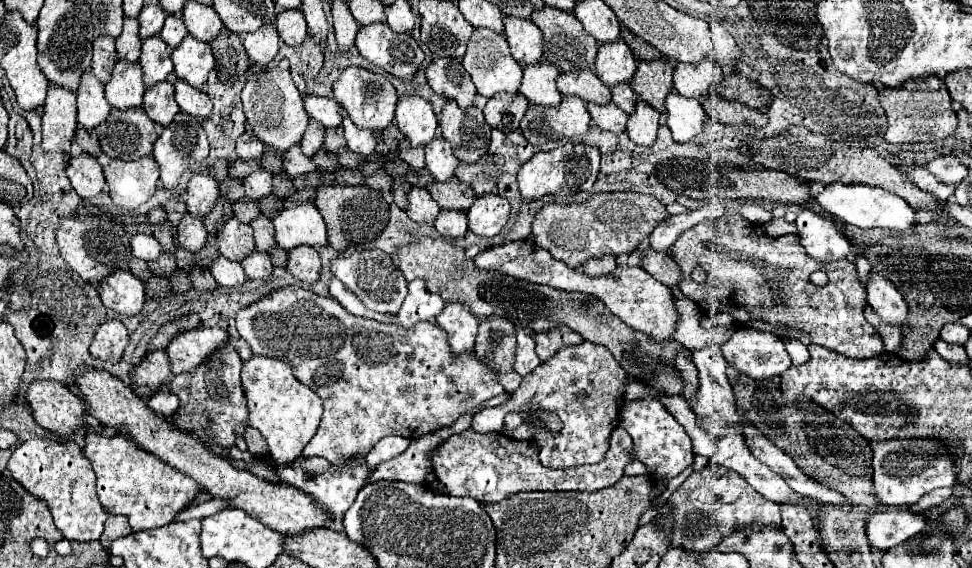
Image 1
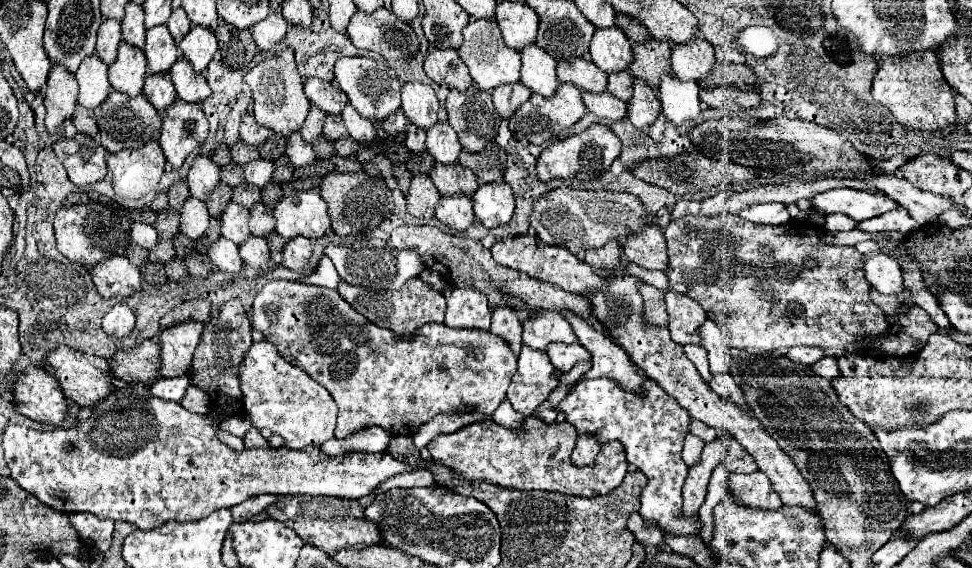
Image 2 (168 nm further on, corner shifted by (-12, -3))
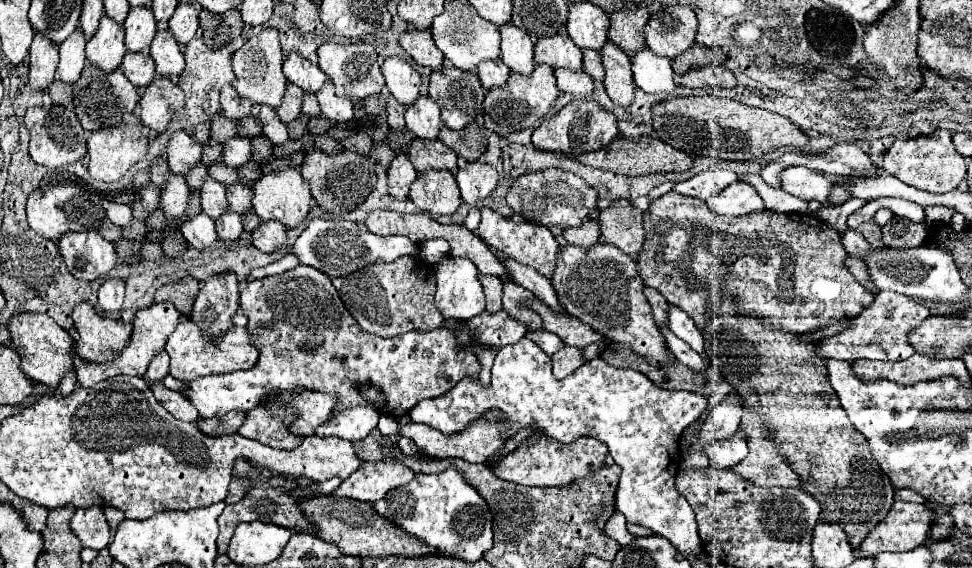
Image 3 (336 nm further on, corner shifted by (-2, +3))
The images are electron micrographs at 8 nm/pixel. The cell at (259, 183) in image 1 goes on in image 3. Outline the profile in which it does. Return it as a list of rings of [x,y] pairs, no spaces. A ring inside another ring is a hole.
[[[233,136],[223,144],[223,162],[231,168],[239,168],[251,158],[251,142],[249,138]]]

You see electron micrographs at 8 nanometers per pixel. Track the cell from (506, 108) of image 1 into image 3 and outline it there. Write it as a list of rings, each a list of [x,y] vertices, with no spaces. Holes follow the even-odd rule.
[[[483,60],[483,64],[479,64],[477,68],[477,76],[483,88],[489,90],[495,86],[503,86],[507,82],[509,68],[503,64],[503,60]]]

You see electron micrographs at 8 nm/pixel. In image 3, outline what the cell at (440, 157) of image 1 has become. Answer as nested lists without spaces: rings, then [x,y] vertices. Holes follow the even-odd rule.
[[[419,96],[415,104],[409,104],[405,108],[405,122],[417,138],[435,140],[441,128],[439,106],[429,96]]]

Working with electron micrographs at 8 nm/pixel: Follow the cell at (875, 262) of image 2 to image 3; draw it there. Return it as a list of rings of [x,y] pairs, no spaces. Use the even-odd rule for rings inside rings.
[[[847,228],[843,234],[841,234],[841,244],[845,246],[845,250],[849,254],[857,254],[861,258],[867,256],[869,252],[869,242],[863,238],[863,234],[859,230],[851,230]]]

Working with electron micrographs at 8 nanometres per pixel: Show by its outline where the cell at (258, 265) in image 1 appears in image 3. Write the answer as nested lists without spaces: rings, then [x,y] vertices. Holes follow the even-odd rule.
[[[227,210],[219,220],[215,220],[215,228],[217,228],[217,234],[219,238],[227,240],[227,242],[233,242],[239,238],[239,234],[243,232],[243,224],[241,224],[241,216]]]

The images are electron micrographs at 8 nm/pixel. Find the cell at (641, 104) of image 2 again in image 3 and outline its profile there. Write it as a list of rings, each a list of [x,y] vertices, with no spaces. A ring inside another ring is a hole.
[[[607,42],[601,48],[601,60],[605,68],[605,90],[609,98],[619,106],[629,106],[633,100],[633,72],[629,56],[613,42]]]

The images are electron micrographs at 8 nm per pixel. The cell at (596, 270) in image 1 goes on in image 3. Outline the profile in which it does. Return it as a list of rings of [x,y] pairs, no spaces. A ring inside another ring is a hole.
[[[585,220],[579,228],[563,228],[563,238],[569,244],[577,244],[581,248],[587,248],[595,242],[599,242],[599,224],[597,220]]]

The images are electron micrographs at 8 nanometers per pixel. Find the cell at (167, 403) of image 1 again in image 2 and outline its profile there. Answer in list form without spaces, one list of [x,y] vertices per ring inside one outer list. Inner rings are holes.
[[[177,376],[177,378],[161,378],[151,386],[151,394],[161,400],[171,400],[171,402],[181,402],[185,396],[185,390],[189,386],[189,376]]]

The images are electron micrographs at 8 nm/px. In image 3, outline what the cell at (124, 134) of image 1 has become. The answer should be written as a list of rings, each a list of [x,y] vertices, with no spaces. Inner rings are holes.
[[[85,64],[83,76],[73,84],[73,110],[87,132],[119,124],[125,112],[135,112],[137,102],[137,88],[125,78],[121,68],[117,68],[117,72],[103,72],[101,68],[95,68],[95,64]]]

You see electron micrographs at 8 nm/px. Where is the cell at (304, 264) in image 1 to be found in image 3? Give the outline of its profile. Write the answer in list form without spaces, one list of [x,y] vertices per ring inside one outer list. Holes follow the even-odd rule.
[[[267,220],[267,222],[259,222],[259,226],[253,230],[251,234],[251,244],[261,250],[261,252],[275,252],[279,250],[285,240],[287,240],[287,234],[285,234],[285,226],[279,224],[279,222],[273,222],[273,220]]]

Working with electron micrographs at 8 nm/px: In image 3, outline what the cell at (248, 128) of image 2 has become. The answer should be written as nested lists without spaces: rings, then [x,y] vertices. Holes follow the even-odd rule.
[[[227,84],[221,88],[221,110],[227,118],[241,120],[251,114],[251,100],[241,98],[237,90],[231,84]]]

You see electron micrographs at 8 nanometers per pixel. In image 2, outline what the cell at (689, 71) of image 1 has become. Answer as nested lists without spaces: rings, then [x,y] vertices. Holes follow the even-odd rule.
[[[695,38],[689,44],[675,44],[671,52],[671,68],[677,78],[699,82],[707,78],[715,66],[713,46],[701,38]]]

